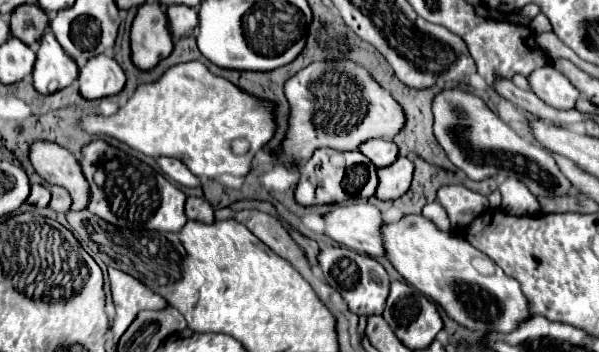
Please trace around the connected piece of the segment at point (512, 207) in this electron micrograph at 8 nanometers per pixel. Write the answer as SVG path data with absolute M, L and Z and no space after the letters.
M507 178L501 186L499 186L501 194L503 194L503 204L501 208L507 210L513 216L533 216L533 214L541 214L541 208L535 200L535 196L529 192L529 188L525 184L521 184L519 180Z

